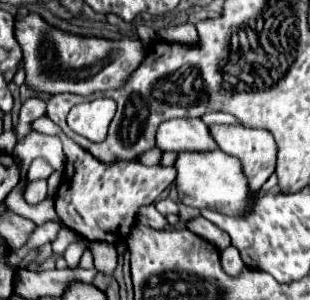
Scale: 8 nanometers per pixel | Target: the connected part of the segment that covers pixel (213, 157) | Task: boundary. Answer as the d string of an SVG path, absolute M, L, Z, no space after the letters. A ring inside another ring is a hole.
M213 149L213 151L183 151L177 155L175 159L175 187L179 193L181 203L197 207L197 209L215 209L219 213L229 213L229 215L243 215L243 211L249 209L249 189L247 189L247 179L243 177L241 171L241 163L223 153L221 149Z

